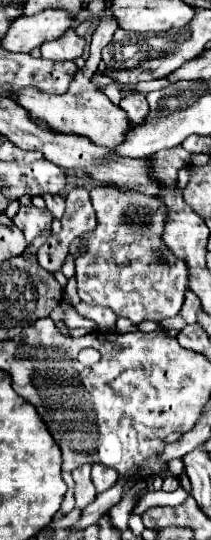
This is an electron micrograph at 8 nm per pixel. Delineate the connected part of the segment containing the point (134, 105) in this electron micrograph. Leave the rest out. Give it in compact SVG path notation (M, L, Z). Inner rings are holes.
M129 94L122 98L119 106L126 112L129 120L132 120L132 122L136 122L136 124L144 122L146 110L148 110L146 96L142 96L142 94Z

